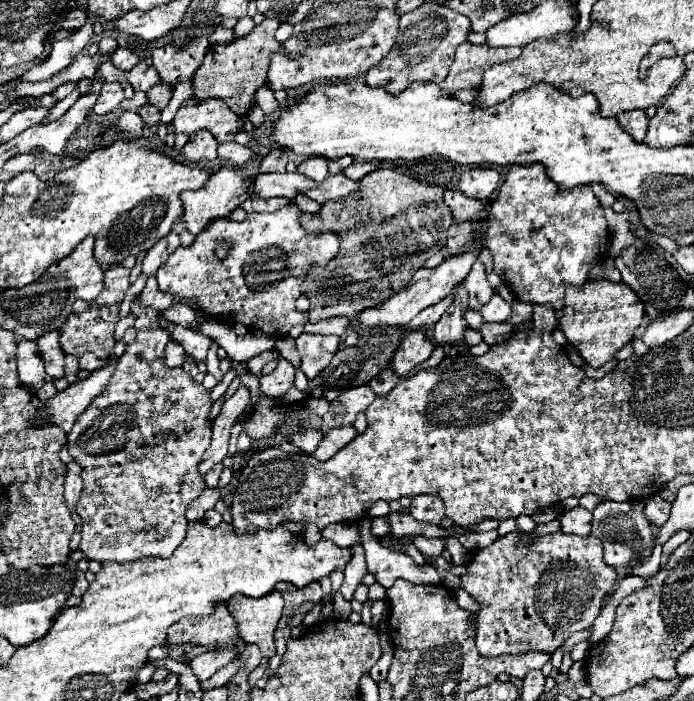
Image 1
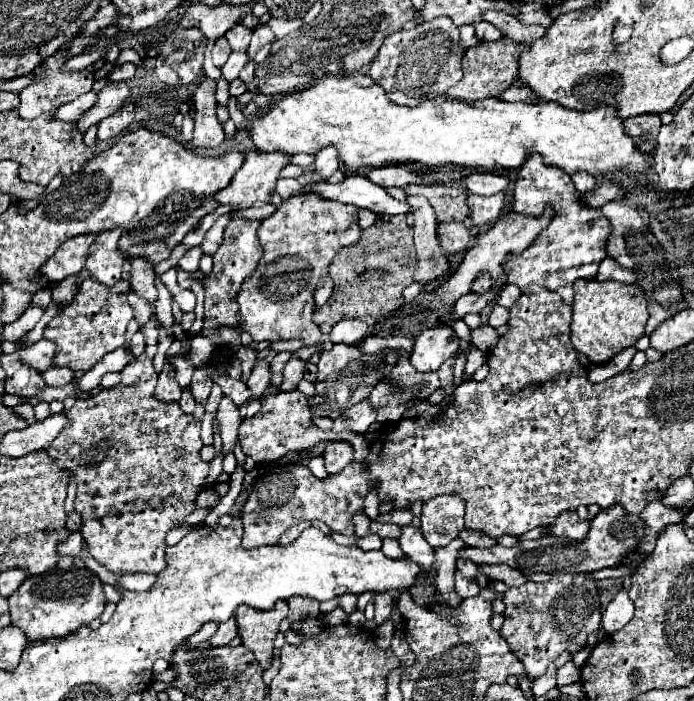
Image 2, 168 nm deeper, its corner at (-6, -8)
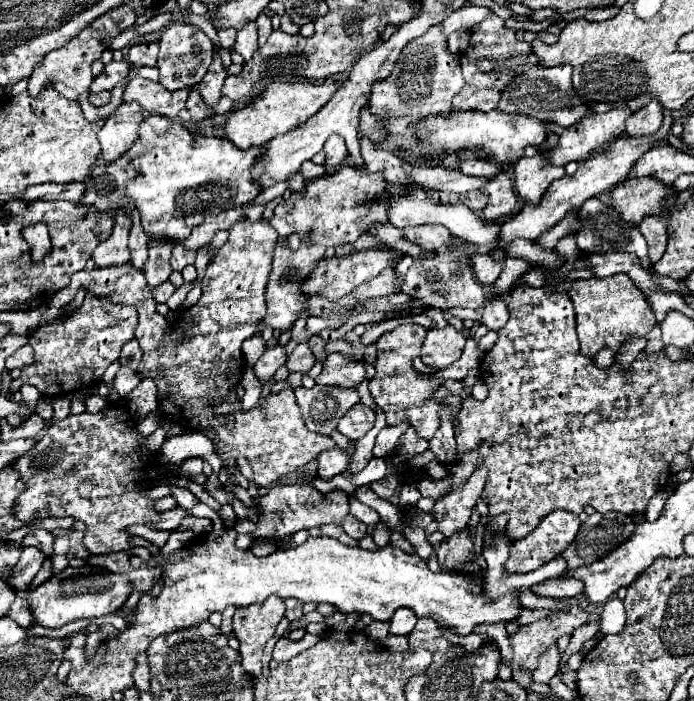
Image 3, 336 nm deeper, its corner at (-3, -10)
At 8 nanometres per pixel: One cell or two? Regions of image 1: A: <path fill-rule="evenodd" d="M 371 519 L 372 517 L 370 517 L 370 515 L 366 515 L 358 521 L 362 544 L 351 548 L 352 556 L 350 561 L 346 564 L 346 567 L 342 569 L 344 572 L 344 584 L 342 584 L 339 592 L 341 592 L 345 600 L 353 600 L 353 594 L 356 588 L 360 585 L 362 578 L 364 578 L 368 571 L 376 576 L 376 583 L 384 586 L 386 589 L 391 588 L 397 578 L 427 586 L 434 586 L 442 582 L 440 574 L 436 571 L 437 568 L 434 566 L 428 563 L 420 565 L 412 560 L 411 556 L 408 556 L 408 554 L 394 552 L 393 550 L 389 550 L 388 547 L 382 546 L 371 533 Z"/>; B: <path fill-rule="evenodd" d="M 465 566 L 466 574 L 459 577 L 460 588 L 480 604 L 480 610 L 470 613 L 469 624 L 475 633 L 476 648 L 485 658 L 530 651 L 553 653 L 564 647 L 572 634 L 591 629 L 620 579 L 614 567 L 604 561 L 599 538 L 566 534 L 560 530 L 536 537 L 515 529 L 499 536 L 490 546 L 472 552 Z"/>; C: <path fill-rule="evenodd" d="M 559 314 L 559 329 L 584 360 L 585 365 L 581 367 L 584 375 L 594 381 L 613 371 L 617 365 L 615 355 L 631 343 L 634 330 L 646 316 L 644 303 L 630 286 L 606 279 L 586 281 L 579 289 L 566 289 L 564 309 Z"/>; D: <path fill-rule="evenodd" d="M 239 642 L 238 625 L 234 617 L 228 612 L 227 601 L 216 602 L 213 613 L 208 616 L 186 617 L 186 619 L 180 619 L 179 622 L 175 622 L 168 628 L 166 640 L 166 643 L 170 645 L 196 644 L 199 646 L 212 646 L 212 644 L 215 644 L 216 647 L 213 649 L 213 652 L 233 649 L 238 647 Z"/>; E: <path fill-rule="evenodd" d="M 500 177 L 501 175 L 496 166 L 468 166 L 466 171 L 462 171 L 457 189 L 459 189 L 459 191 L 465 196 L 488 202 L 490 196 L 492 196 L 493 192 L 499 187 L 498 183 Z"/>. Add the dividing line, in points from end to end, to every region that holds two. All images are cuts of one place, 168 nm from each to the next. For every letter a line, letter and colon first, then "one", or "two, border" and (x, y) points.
A: two, border (362, 545), (365, 564), (369, 570)
B: one
C: two, border (614, 359), (612, 358), (596, 368), (588, 363), (585, 364)
D: one
E: one

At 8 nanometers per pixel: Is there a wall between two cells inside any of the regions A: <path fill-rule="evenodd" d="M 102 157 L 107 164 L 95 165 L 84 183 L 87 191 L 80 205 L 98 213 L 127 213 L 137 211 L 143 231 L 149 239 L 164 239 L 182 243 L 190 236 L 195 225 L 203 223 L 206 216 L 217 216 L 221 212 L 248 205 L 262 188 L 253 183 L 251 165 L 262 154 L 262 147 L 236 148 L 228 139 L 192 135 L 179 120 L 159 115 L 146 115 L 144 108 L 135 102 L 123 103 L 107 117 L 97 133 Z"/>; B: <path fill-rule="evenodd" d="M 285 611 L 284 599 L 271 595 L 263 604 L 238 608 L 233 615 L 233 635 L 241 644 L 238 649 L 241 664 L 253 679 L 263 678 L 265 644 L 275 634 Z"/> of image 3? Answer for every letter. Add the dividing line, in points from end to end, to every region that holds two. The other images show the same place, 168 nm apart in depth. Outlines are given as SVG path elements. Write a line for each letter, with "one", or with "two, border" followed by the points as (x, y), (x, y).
A: two, border (145, 114), (137, 128), (138, 137), (113, 161), (105, 162)
B: one

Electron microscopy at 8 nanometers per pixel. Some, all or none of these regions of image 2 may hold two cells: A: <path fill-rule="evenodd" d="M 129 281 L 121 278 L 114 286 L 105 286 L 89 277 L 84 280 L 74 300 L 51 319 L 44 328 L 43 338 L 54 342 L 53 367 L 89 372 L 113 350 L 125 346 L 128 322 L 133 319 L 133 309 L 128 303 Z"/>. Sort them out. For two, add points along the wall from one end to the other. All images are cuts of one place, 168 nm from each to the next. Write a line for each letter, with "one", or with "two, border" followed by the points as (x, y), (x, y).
A: one

